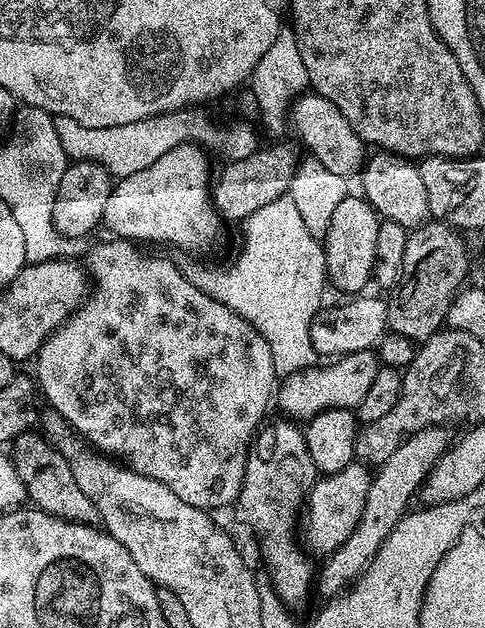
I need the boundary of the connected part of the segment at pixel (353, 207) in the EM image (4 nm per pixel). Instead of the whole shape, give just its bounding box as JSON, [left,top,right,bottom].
[321,193,380,293]

